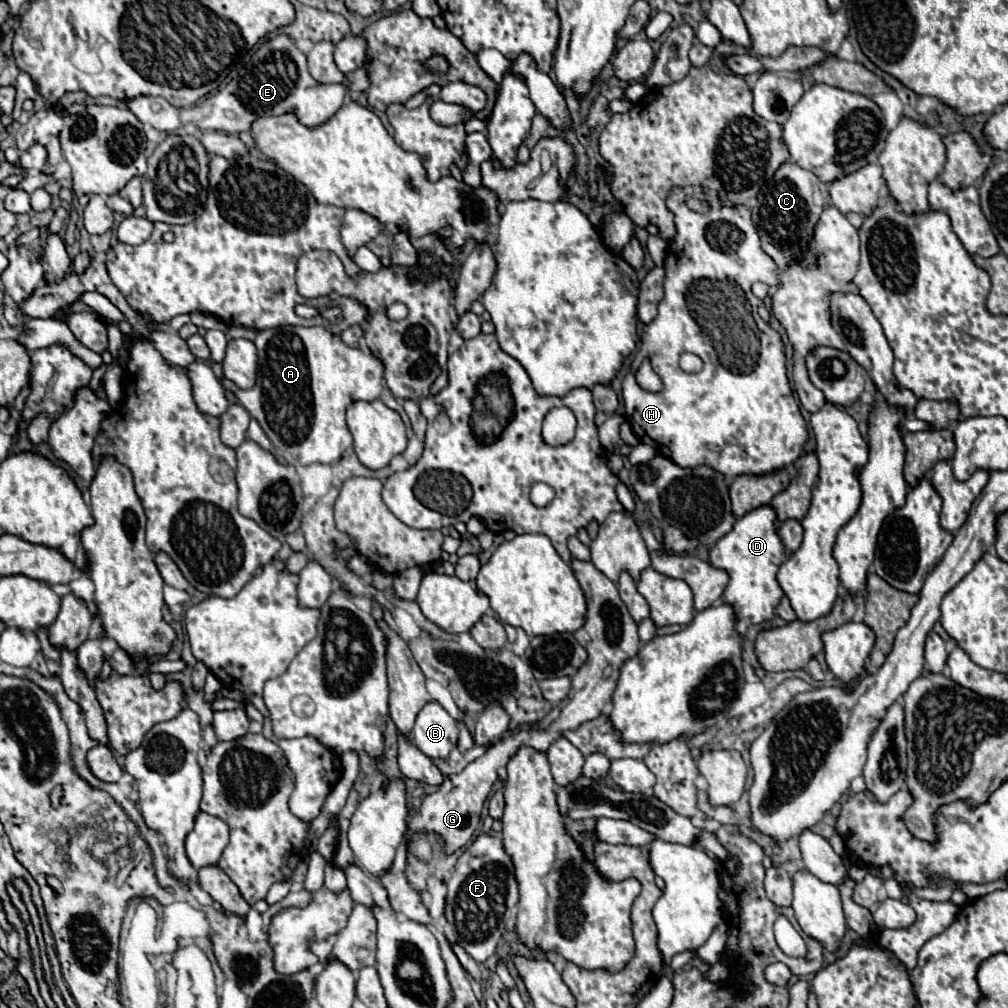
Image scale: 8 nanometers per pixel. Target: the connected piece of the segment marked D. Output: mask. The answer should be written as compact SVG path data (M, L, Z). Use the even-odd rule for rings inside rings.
M758 507L736 519L732 531L720 537L710 549L710 565L726 571L730 577L722 603L732 607L736 619L748 619L752 625L762 625L776 617L776 607L784 597L784 591L776 581L776 573L782 563L784 549L774 525L772 507Z

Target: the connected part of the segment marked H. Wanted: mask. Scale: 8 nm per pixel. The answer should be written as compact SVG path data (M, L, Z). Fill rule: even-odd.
M700 187L672 189L668 197L668 209L674 213L678 235L670 239L670 247L668 247L668 257L666 257L668 263L664 263L666 267L664 299L658 305L658 315L652 323L644 325L638 355L630 367L630 373L624 377L622 383L626 421L630 423L640 443L650 443L658 451L658 455L668 457L680 467L686 469L710 467L716 469L726 481L732 481L738 475L760 477L768 473L778 473L786 465L792 465L804 453L808 431L806 431L806 421L800 415L800 407L794 401L792 389L788 385L786 355L784 355L782 341L778 333L772 331L760 319L756 309L762 305L762 301L750 293L750 285L756 281L762 281L766 285L780 285L776 263L772 261L772 257L768 257L762 251L760 235L752 225L748 209L742 207L738 211L732 211L728 207L720 207L720 203ZM686 197L706 201L708 209L694 211L686 207L684 205ZM708 233L712 233L712 239L716 239L718 245L716 243L712 245L708 241ZM684 351L694 353L704 361L700 373L686 373L680 369L678 359ZM648 355L650 355L652 369L656 371L656 375L660 375L664 383L662 391L658 393L646 391L636 383L636 373L644 357ZM708 443L720 445L722 453L708 453L706 451Z

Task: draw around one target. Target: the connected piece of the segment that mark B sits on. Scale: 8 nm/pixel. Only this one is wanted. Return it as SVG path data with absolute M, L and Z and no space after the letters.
M434 701L426 703L416 717L412 729L414 745L430 759L448 757L456 747L458 725L456 721Z

